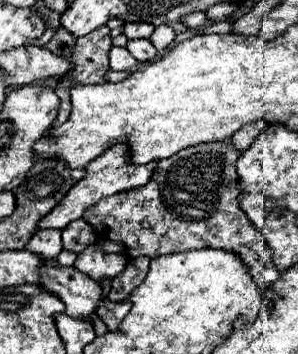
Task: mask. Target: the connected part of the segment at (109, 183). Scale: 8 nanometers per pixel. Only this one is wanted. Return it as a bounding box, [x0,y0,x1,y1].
[37,144,157,230]

